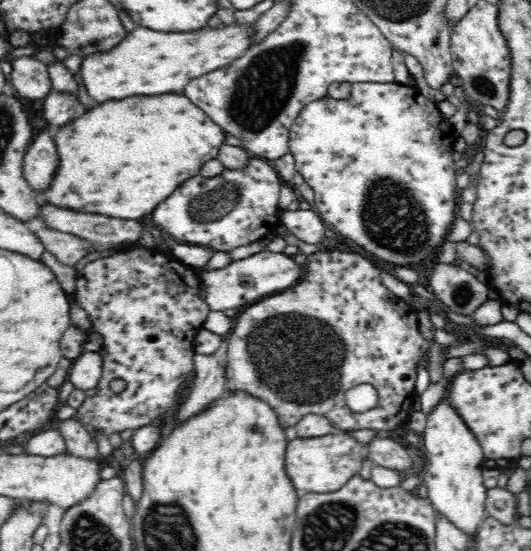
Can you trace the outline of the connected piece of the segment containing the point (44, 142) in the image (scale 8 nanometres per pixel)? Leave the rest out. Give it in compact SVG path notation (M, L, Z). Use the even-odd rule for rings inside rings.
M49 130L39 132L29 144L27 155L23 160L23 177L37 192L48 190L57 171L57 147Z

